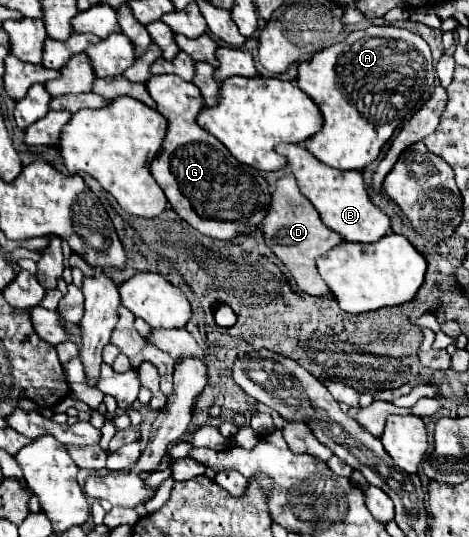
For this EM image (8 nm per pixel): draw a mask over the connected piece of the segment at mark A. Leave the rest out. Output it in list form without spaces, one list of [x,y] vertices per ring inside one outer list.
[[[369,26],[367,30],[355,30],[343,42],[317,52],[309,60],[301,62],[297,72],[297,86],[317,104],[323,114],[323,128],[305,140],[303,146],[317,160],[337,170],[363,170],[377,160],[381,148],[401,122],[399,118],[385,122],[383,114],[413,114],[425,92],[431,92],[435,80],[431,50],[419,34],[397,26]]]

